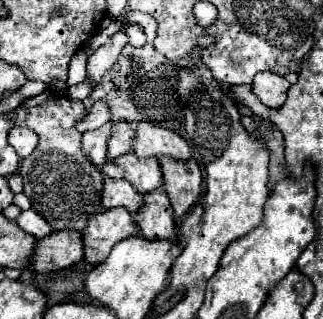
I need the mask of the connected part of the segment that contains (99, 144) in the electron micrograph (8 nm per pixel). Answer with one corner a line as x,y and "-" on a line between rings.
113,121
105,123
101,129
83,133
83,151
97,167
101,167
107,161
107,141
111,129
113,129

